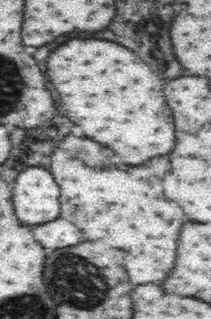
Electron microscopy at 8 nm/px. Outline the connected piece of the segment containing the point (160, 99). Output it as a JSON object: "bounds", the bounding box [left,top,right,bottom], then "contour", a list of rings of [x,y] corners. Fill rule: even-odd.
{"bounds":[46,38,174,166],"contour":[[[74,38],[48,56],[46,74],[68,118],[72,118],[88,138],[94,136],[92,140],[118,152],[124,164],[136,166],[174,148],[174,120],[162,92],[164,82],[152,66],[132,50],[108,40]]]}

